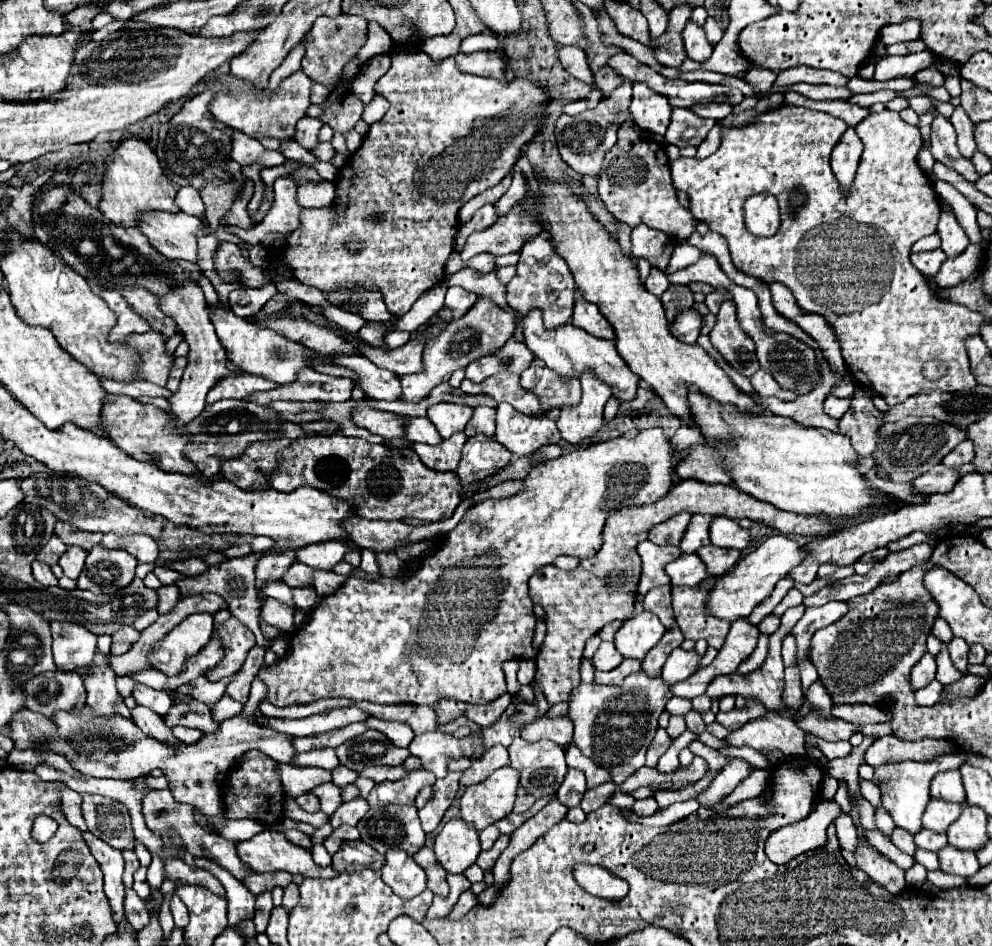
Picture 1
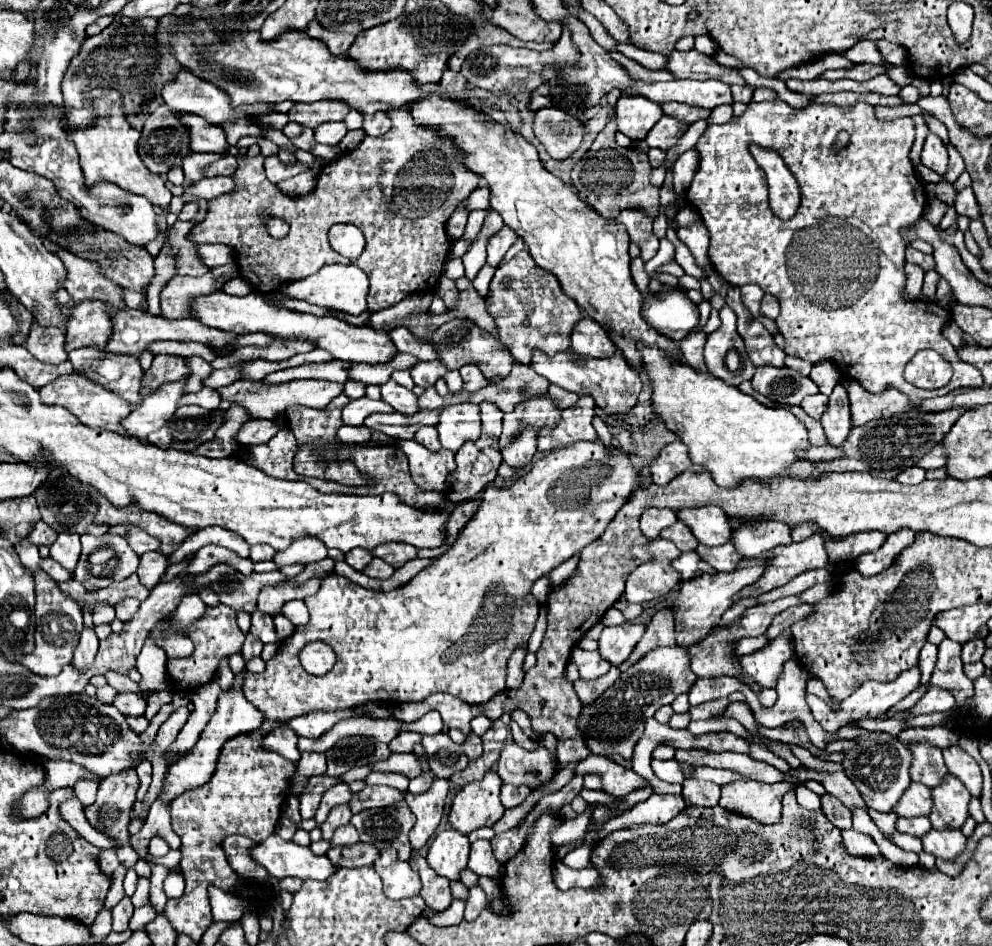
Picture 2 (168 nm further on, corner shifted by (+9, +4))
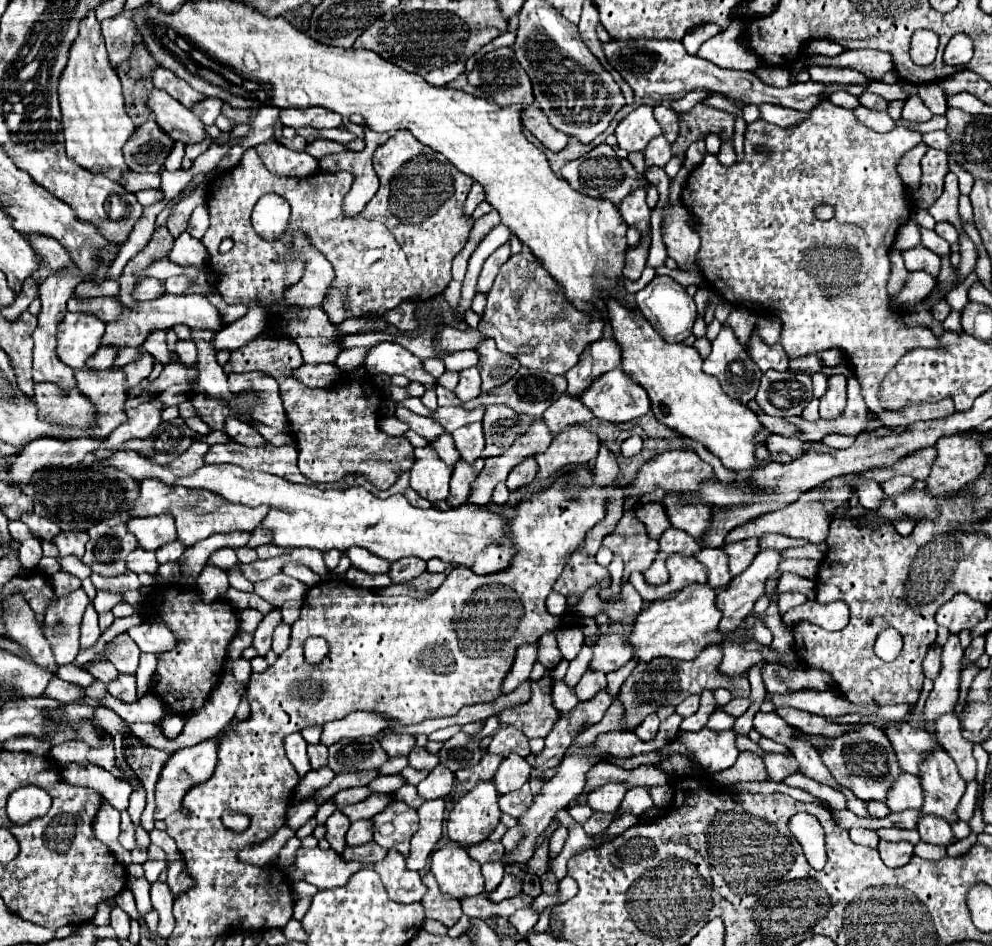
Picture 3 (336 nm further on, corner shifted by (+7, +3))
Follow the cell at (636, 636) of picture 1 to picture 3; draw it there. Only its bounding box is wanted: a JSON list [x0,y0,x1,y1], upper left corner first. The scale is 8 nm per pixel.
[589,635,633,673]

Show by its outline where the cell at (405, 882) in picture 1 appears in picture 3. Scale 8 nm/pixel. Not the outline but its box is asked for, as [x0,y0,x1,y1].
[373,849,425,903]

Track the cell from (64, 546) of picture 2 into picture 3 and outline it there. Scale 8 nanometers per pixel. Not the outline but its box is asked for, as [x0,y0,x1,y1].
[53,531,89,559]

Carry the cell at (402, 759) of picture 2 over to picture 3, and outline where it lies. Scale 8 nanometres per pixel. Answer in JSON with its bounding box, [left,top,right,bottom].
[409,747,439,771]

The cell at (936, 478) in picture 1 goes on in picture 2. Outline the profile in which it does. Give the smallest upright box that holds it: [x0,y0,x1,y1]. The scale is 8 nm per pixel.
[895,466,925,484]

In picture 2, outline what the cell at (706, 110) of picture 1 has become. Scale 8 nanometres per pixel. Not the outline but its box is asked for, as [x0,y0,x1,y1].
[661,102,711,124]

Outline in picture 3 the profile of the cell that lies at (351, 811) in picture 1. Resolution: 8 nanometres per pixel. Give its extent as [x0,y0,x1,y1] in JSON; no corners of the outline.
[325,809,351,853]

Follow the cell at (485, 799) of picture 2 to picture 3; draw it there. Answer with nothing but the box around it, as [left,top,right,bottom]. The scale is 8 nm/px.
[447,783,499,845]

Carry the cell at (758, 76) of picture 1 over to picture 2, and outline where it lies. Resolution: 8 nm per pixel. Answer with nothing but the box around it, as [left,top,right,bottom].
[731,86,753,104]

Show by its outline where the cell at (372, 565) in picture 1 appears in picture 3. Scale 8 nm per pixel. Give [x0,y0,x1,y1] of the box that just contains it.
[345,547,389,573]

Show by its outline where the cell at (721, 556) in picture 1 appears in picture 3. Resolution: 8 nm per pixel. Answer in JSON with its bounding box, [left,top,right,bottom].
[721,539,759,575]

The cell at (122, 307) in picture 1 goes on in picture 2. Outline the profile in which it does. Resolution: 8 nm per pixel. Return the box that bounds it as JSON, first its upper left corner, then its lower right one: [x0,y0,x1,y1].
[65,300,111,350]

